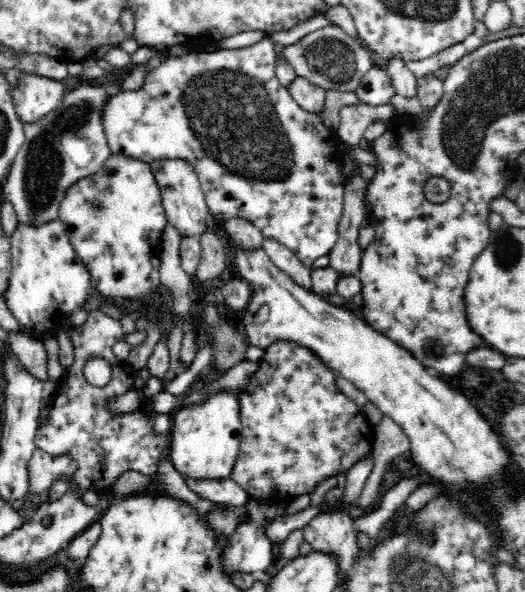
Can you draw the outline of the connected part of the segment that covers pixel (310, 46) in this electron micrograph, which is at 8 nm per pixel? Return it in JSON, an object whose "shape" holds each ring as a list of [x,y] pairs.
{"shape":[[[328,25],[304,36],[300,42],[279,48],[279,56],[290,63],[296,75],[306,78],[324,90],[352,92],[358,88],[364,74],[374,68],[372,51],[359,38],[350,37],[338,26]]]}

